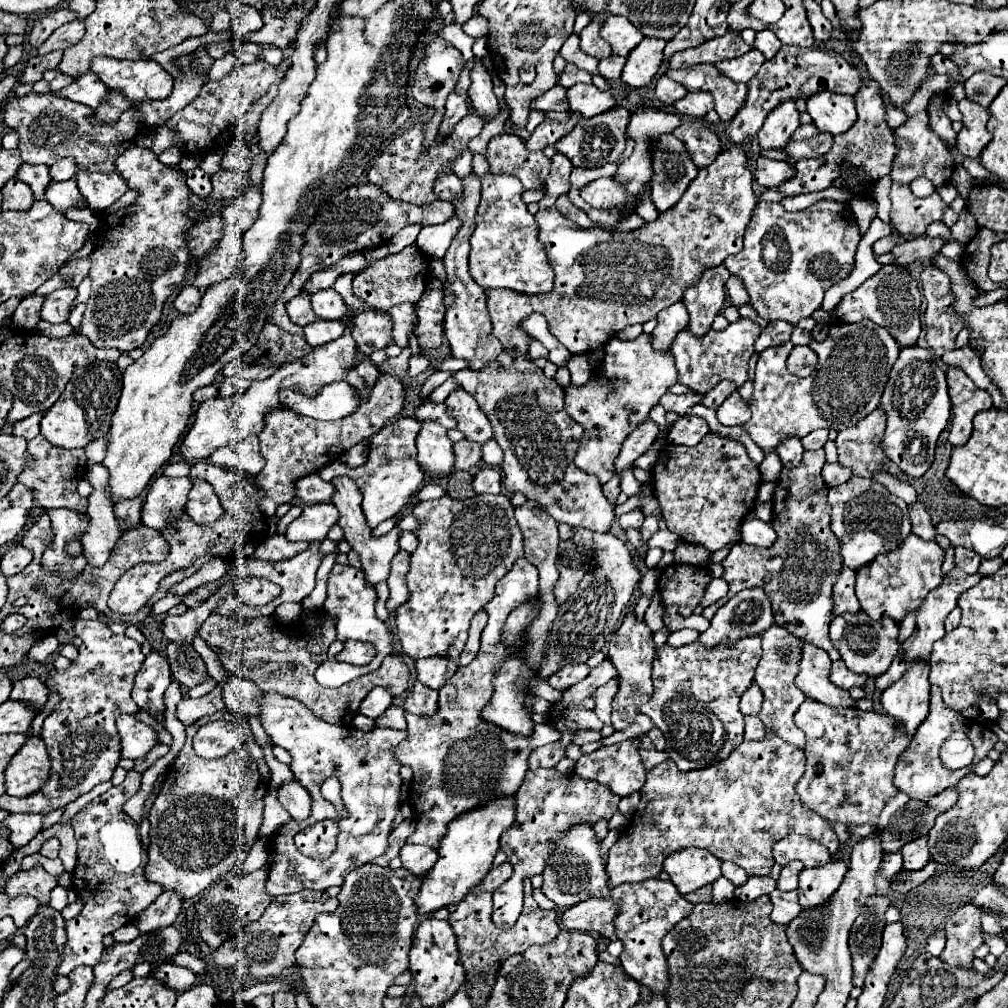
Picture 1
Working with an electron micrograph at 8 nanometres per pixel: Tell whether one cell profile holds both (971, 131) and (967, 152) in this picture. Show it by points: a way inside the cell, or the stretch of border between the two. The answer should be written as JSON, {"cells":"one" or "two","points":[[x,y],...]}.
{"cells":"one","points":[[972,143]]}

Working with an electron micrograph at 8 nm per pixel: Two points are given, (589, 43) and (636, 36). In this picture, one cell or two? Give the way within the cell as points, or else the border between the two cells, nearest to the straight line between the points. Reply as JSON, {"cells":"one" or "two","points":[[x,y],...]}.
{"cells":"two","points":[[607,15],[607,20],[601,24],[600,36],[608,42],[612,54]]}

